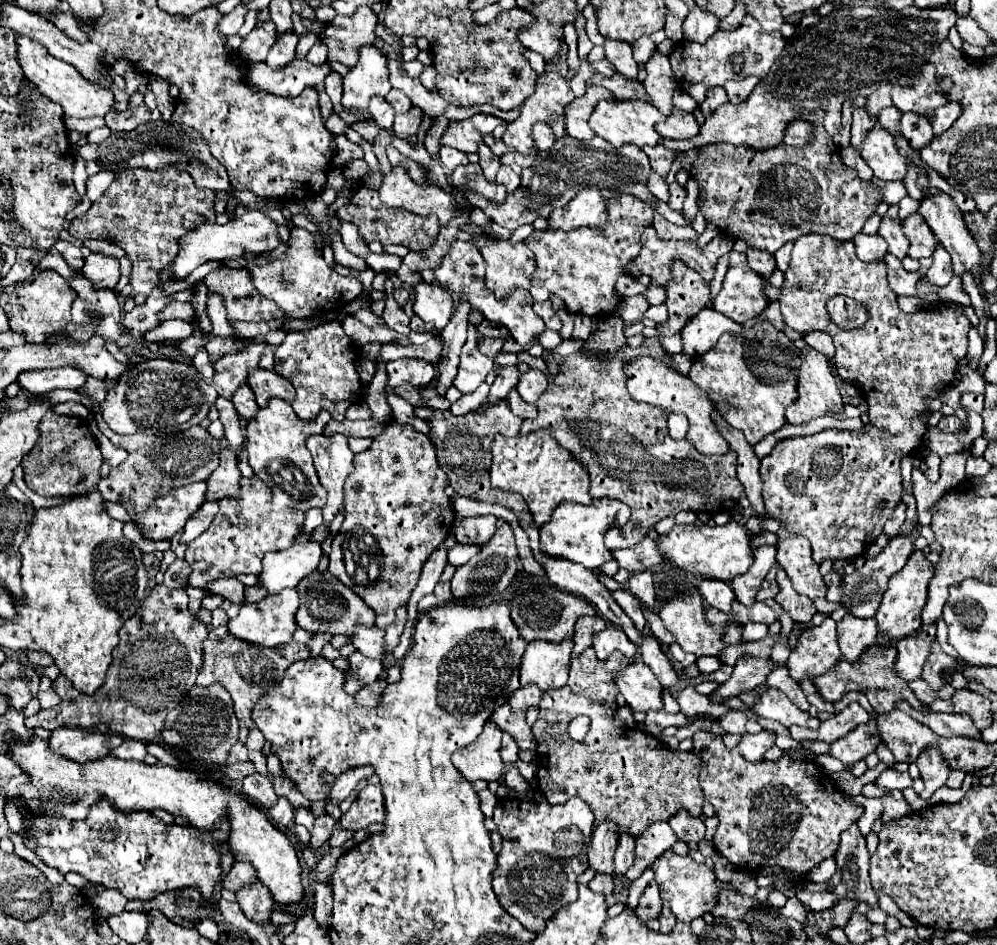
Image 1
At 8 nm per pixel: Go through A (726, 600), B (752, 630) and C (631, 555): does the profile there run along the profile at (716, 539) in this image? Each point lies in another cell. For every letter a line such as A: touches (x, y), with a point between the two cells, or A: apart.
A: touches (715, 578)
B: apart
C: touches (660, 550)

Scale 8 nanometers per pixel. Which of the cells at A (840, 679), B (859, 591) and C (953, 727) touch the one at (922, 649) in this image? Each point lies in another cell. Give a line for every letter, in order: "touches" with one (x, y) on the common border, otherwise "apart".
A: touches (894, 664)
B: apart
C: apart

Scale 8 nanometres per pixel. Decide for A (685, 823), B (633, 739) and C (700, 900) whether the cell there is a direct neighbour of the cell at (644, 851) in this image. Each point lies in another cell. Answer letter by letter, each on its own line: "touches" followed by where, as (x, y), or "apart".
A: touches (673, 831)
B: touches (650, 824)
C: touches (660, 856)

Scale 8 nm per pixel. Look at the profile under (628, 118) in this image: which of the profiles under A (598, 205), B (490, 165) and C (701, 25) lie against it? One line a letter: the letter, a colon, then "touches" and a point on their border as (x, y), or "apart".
A: apart
B: apart
C: apart

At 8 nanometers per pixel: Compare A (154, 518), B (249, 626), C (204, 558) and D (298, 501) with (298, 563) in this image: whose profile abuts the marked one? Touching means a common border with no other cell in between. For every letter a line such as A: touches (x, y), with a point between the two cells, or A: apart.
A: apart
B: touches (282, 589)
C: touches (273, 551)
D: apart

